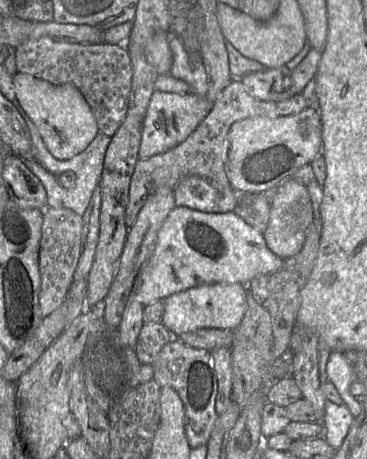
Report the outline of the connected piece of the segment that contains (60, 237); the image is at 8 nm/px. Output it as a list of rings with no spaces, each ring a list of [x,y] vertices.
[[[48,206],[43,210],[42,234],[39,246],[39,272],[41,281],[39,304],[44,317],[59,308],[67,297],[80,257],[82,230],[82,216],[74,211]]]

